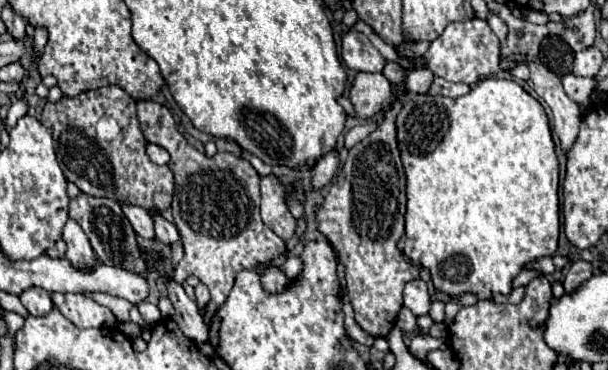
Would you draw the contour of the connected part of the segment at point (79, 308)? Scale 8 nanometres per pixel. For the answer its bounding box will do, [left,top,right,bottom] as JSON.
[53,293,115,329]

